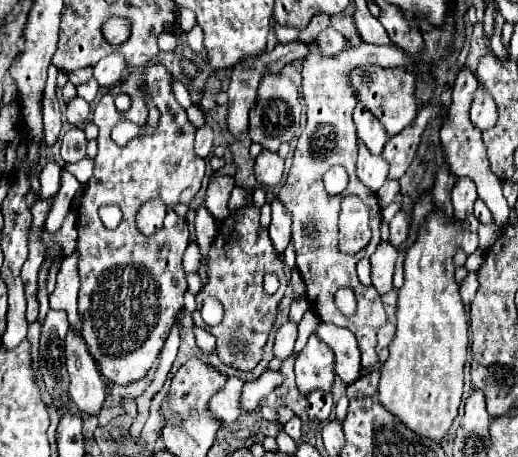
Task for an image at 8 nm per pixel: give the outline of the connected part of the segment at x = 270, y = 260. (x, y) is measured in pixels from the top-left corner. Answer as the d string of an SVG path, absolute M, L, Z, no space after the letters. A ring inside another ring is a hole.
M252 193L246 195L246 207L230 213L224 221L220 221L218 235L210 249L210 281L196 295L196 311L192 313L194 324L206 329L216 337L216 355L224 365L236 367L238 371L252 371L262 359L262 349L268 341L268 333L276 321L276 307L287 288L288 279L283 268L283 256L274 251L272 241L268 237L268 229L260 225L260 209L254 207ZM264 273L276 273L280 280L278 293L266 295L262 287ZM206 297L216 297L224 305L224 319L216 327L208 327L201 317L202 303ZM230 339L244 339L250 345L250 353L244 357L240 353L232 353L228 345Z

